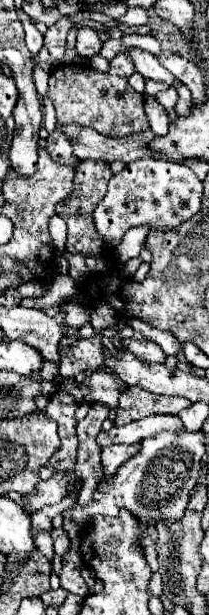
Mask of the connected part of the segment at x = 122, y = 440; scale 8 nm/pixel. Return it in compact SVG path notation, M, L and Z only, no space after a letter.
M157 414L149 418L139 418L135 422L129 422L125 426L113 426L109 432L101 432L97 436L97 444L101 448L109 444L137 444L149 436L157 436L161 432L177 432L183 430L183 420L179 416L169 414Z

